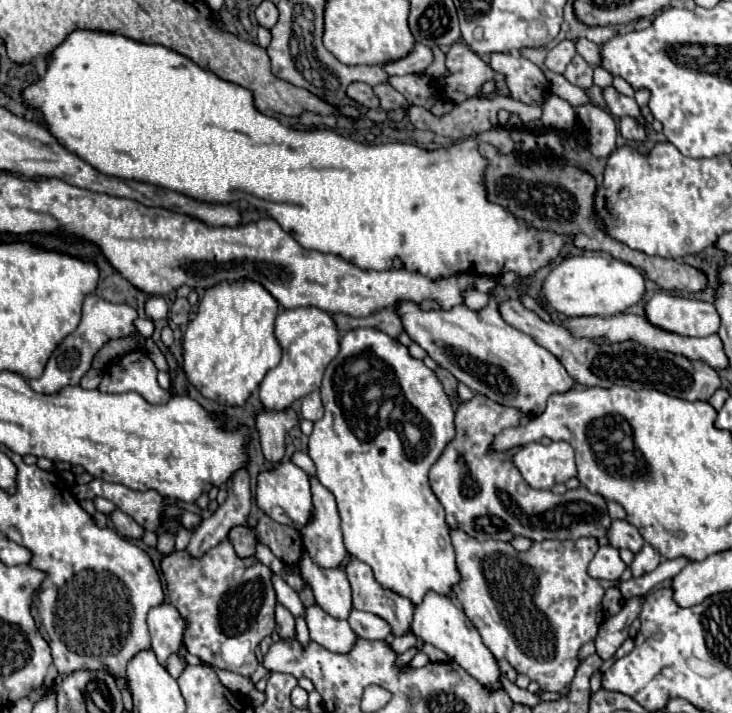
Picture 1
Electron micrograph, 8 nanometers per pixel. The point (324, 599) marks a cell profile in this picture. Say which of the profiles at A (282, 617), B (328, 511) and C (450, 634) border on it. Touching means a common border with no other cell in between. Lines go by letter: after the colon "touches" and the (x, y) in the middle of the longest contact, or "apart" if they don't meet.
A: apart
B: touches (318, 564)
C: apart

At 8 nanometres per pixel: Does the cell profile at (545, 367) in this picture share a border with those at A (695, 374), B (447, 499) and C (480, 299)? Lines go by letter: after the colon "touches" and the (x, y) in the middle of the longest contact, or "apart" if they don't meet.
A: touches (538, 343)
B: touches (499, 402)
C: touches (474, 310)

